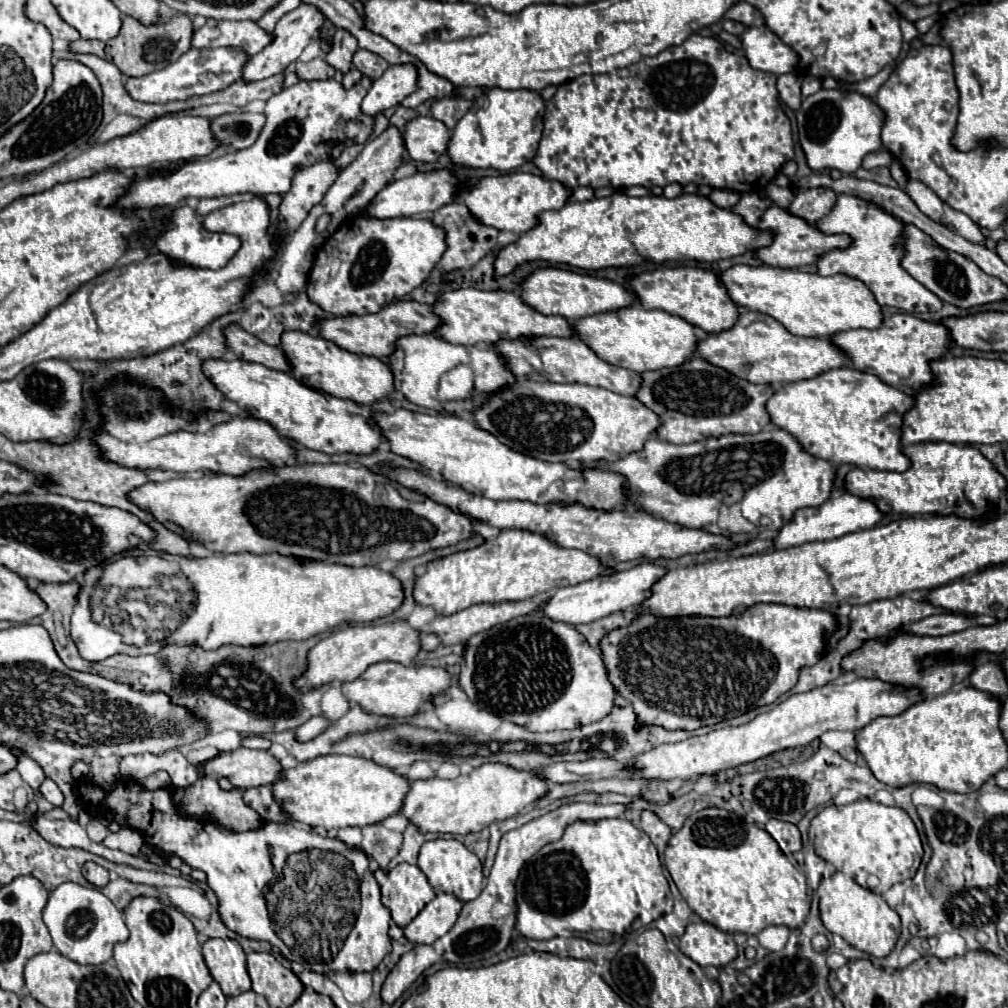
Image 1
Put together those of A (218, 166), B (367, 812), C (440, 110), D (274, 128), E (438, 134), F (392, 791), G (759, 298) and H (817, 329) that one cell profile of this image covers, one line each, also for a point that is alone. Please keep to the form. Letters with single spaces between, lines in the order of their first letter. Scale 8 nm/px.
A D
B F
C
E
G H

